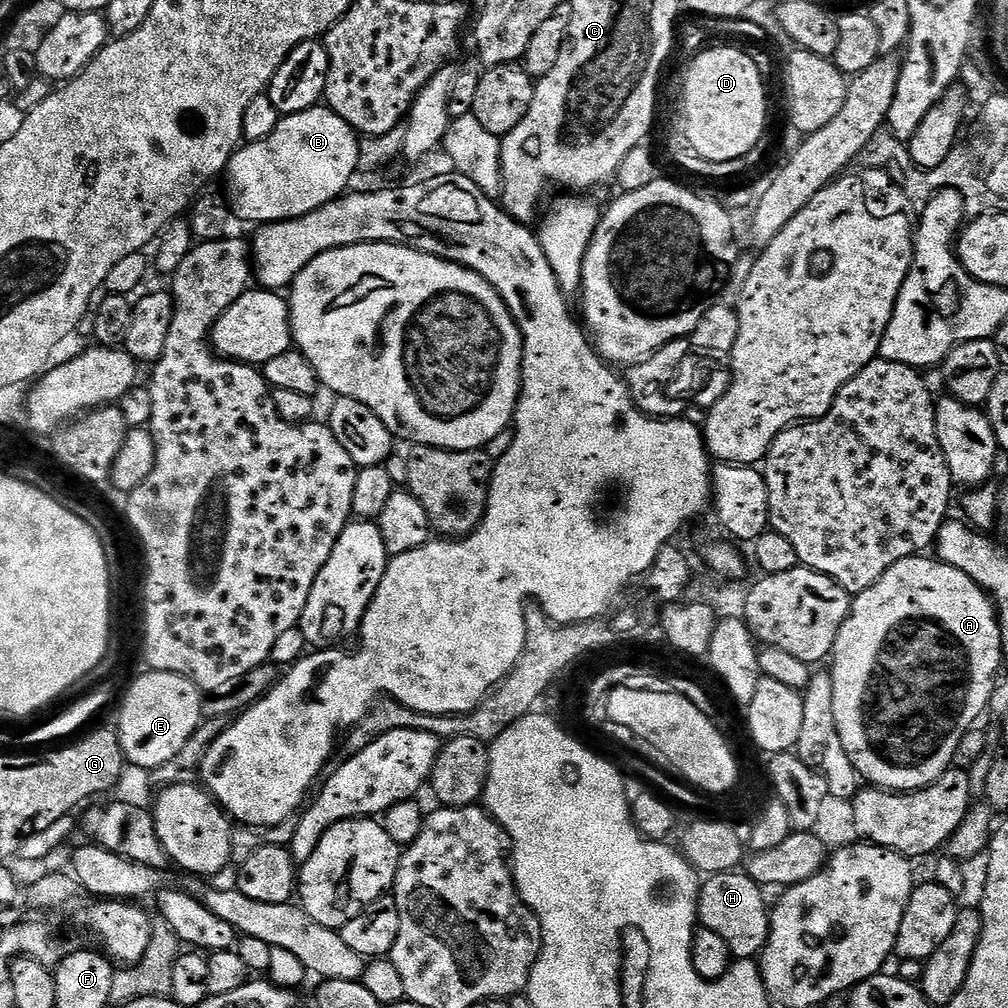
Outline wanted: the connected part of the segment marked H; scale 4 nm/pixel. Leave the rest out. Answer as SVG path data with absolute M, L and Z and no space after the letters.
M744 870L717 872L703 881L698 901L699 923L720 935L736 960L759 957L768 942L770 904L764 901L764 892L765 889L754 883Z

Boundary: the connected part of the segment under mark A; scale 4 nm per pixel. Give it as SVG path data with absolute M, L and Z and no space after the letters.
M928 554L911 556L910 558L902 558L902 562L894 562L894 566L890 566L890 570L886 570L886 574L882 574L882 578L878 578L878 582L874 582L869 589L864 590L854 596L852 608L848 611L846 622L840 628L838 638L832 647L832 655L830 657L830 671L832 673L832 681L834 682L834 722L838 722L838 734L842 738L842 746L846 746L846 754L850 754L850 762L854 762L856 771L869 785L877 788L883 788L889 792L917 792L920 788L925 788L934 783L938 778L942 778L942 774L953 767L956 751L960 748L960 743L964 740L964 735L971 730L976 724L976 719L980 715L988 712L988 703L990 702L990 694L996 689L998 683L998 675L996 671L1000 668L1000 659L1005 659L1005 652L1002 650L1002 638L1000 637L1000 622L998 613L994 607L993 601L976 585L977 581L973 577L962 574L962 570L954 570L954 566L944 564L941 560L937 560Z

